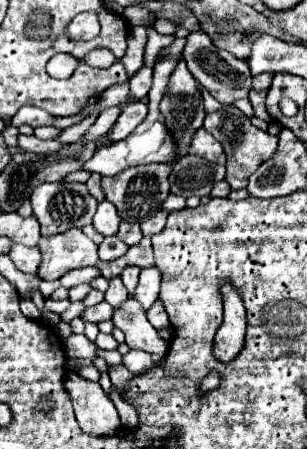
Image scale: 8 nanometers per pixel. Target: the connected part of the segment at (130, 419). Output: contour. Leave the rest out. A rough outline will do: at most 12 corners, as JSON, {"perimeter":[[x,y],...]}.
{"perimeter":[[112,386],[112,402],[122,427],[135,428],[136,409]]}

